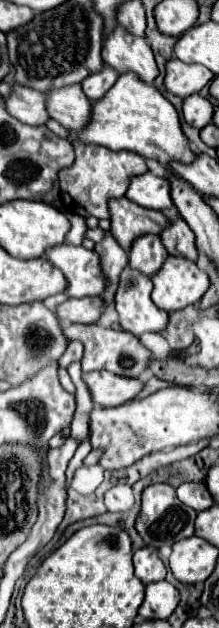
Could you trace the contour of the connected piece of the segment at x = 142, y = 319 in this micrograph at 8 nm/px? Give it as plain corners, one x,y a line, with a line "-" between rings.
126,266
120,274
120,284
116,292
116,312
120,316
120,326
136,336
144,332
160,332
166,328
168,314
156,308
150,300
152,282
138,270

